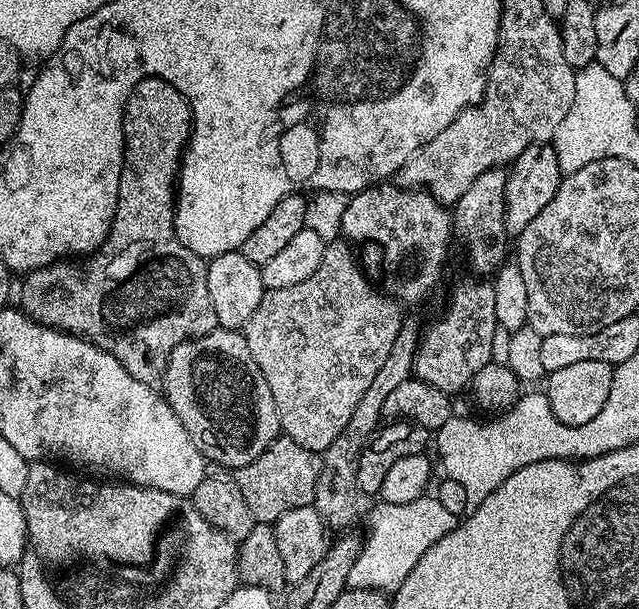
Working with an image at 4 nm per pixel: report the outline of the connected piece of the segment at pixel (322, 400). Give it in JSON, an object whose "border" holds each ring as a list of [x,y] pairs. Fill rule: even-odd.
{"border":[[[341,239],[326,244],[323,259],[319,263],[315,275],[311,275],[311,279],[303,279],[303,283],[295,283],[295,287],[270,289],[263,295],[259,307],[255,307],[255,315],[251,315],[251,319],[247,319],[247,323],[243,326],[243,332],[247,339],[247,347],[251,347],[251,359],[255,359],[255,363],[259,363],[259,371],[263,371],[263,379],[267,379],[267,387],[271,387],[271,399],[275,399],[275,411],[279,415],[281,433],[284,436],[295,439],[295,443],[299,443],[299,447],[307,447],[307,451],[312,453],[322,454],[327,447],[331,447],[331,442],[339,436],[339,431],[343,431],[343,427],[347,427],[347,423],[355,411],[355,406],[359,404],[359,399],[363,399],[367,387],[379,372],[379,367],[383,367],[387,355],[391,355],[391,347],[403,324],[400,308],[402,309],[402,306],[396,300],[386,296],[370,278],[365,276],[359,268],[359,261],[354,250]]]}

